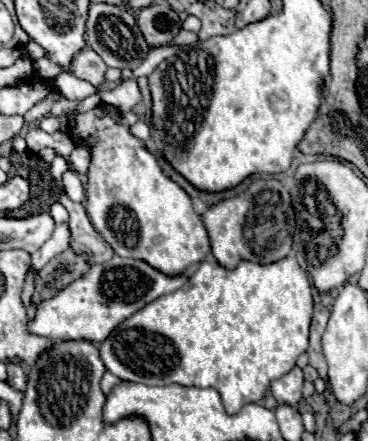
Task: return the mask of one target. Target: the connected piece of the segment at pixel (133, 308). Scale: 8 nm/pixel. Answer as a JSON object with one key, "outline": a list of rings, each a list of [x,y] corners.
{"outline":[[[112,256],[108,262],[94,264],[84,278],[72,282],[54,298],[42,302],[36,308],[34,320],[28,322],[28,330],[50,340],[90,340],[100,344],[122,320],[138,312],[138,308],[144,308],[158,296],[182,288],[186,280],[188,274],[168,276],[144,260]]]}

